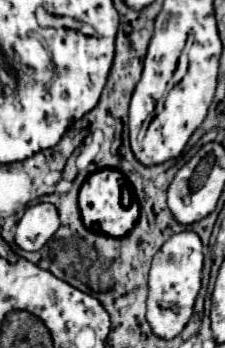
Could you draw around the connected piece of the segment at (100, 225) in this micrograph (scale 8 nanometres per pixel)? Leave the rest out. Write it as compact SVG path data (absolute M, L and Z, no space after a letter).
M102 169L102 171L92 173L80 189L78 205L80 205L80 213L82 213L82 221L86 229L100 231L108 237L124 237L138 219L136 193L132 185L128 183L128 179L120 171L114 171L114 169Z

